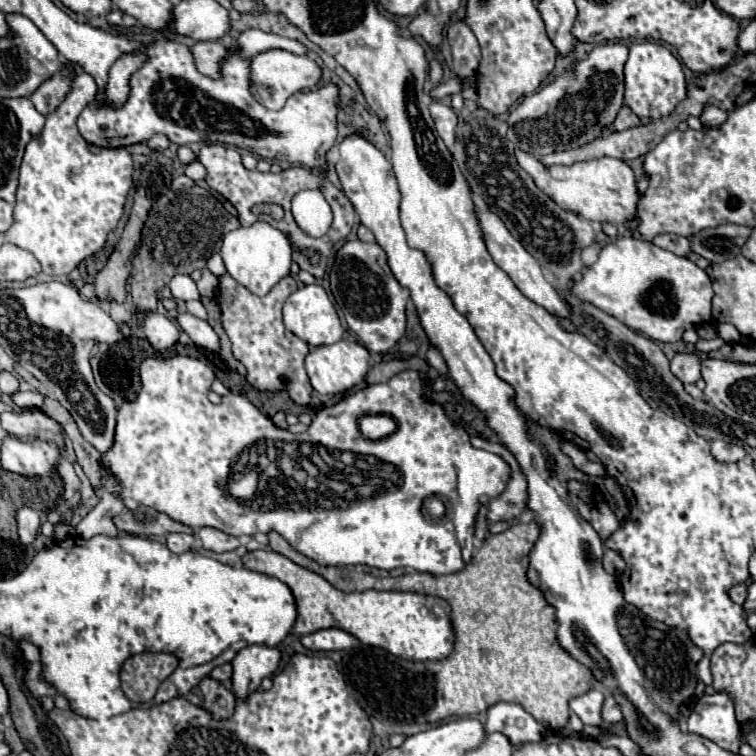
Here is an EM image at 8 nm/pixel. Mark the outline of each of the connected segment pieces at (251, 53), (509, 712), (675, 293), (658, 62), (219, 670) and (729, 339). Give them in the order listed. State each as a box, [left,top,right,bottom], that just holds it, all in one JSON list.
[[225,29,309,61],[485,703,545,745],[571,237,715,343],[625,41,687,121],[211,663,233,681],[717,323,740,344]]

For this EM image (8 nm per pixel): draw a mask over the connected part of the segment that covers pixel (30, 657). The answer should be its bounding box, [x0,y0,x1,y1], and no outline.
[19,641,40,662]

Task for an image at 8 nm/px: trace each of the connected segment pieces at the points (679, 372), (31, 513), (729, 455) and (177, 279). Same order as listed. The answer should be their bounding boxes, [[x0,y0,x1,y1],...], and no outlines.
[[671,353,701,383],[17,507,41,543],[711,441,745,463],[169,275,199,301]]

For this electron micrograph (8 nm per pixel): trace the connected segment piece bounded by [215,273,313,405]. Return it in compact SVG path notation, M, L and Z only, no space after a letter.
M225 273L219 277L215 301L221 309L221 325L233 345L233 357L241 361L247 369L247 383L259 391L279 391L283 387L281 379L287 377L291 379L291 399L299 405L309 405L313 387L303 367L303 359L309 347L305 341L287 331L281 319L281 307L295 289L297 281L293 277L283 277L265 297L257 297L249 293L243 285L239 285L229 273Z

